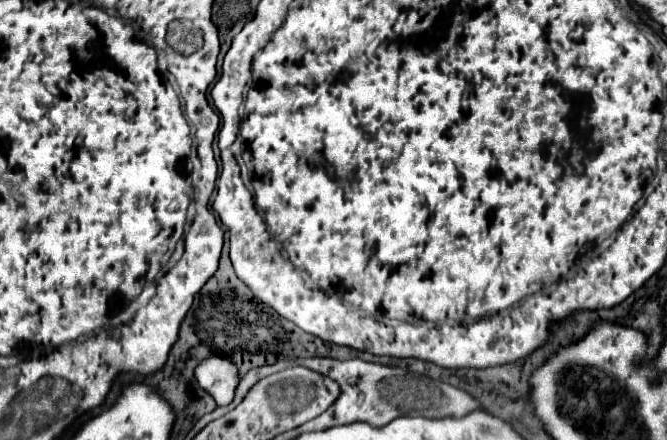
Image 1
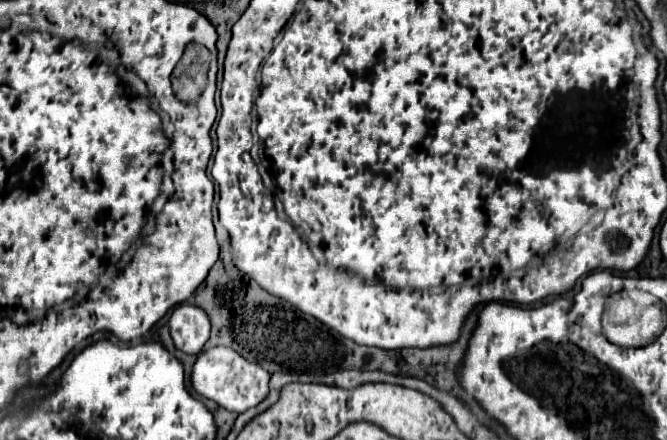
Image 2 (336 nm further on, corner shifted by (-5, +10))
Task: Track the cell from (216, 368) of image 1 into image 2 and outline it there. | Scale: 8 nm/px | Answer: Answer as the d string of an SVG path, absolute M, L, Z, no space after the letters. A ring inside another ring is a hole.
M214 346L204 350L196 358L190 374L190 382L196 392L200 392L204 398L210 398L222 408L232 412L244 412L256 406L258 402L262 402L268 394L268 380L270 374L262 366L250 364L246 358L240 358L236 350L226 346Z

